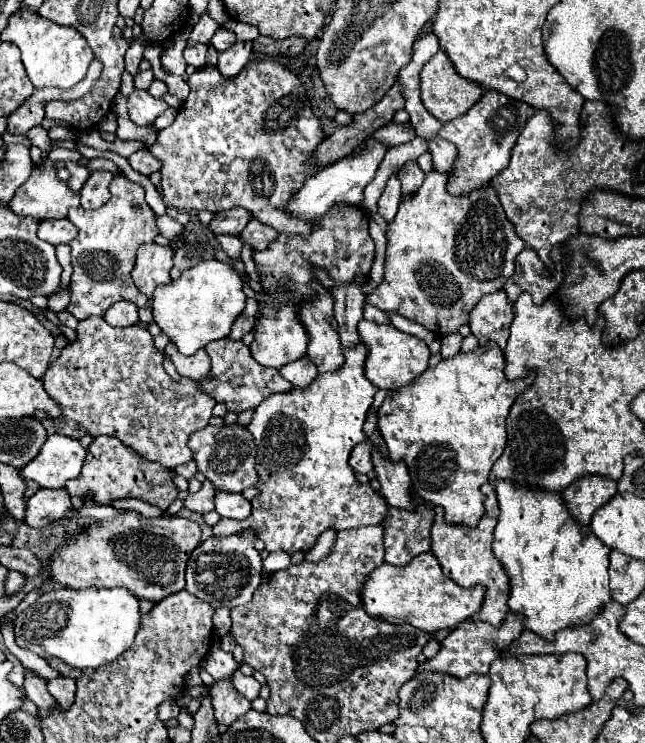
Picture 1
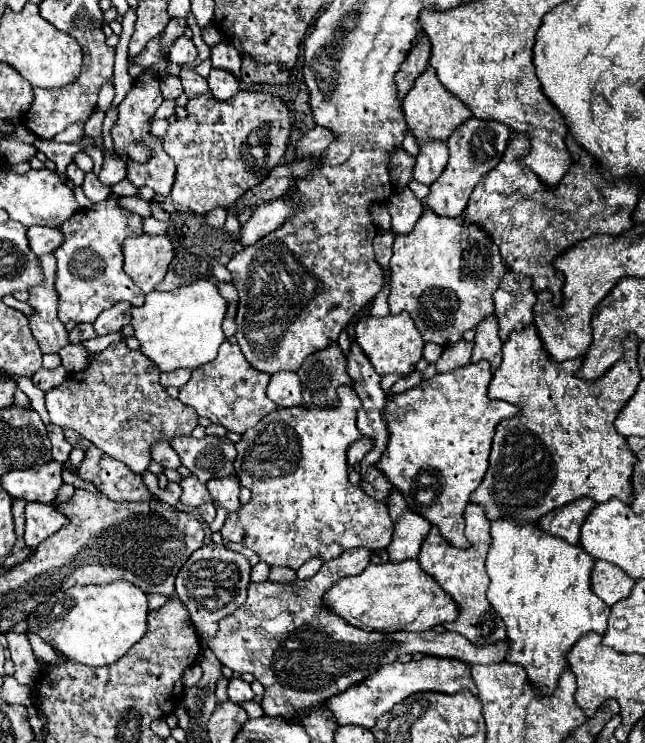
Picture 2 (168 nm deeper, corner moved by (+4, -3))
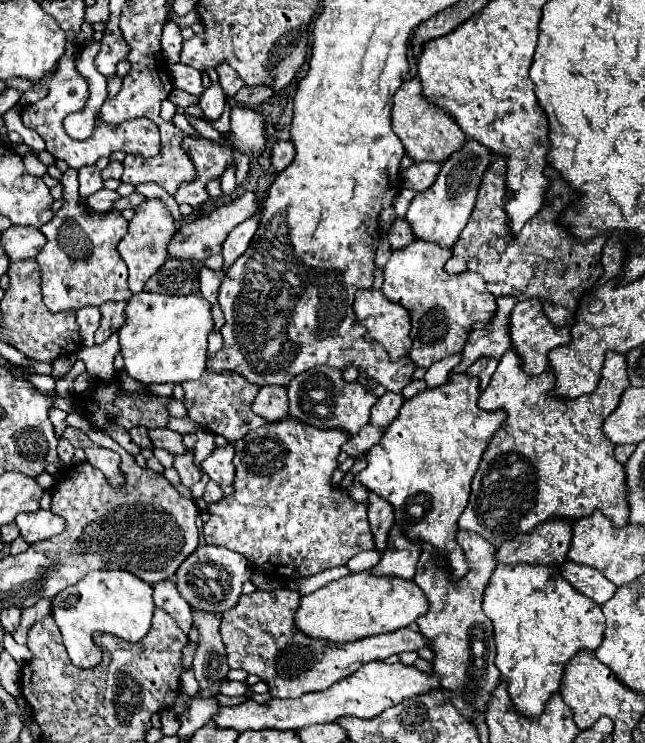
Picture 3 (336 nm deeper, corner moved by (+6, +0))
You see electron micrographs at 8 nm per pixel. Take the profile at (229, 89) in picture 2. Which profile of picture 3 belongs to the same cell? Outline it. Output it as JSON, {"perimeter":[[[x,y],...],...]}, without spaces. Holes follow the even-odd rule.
{"perimeter":[[[218,82],[210,84],[210,88],[206,88],[204,94],[200,96],[198,104],[204,110],[206,120],[220,118],[220,114],[224,112],[224,106],[226,106],[226,94],[222,92],[222,86]]]}

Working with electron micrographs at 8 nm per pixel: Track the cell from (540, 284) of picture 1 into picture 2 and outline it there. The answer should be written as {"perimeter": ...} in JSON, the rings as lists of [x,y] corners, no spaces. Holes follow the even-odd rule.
{"perimeter":[[[506,273],[500,279],[498,289],[494,291],[494,305],[502,343],[510,333],[522,331],[532,323],[532,305],[536,303],[536,293],[530,287],[532,283],[524,275]]]}

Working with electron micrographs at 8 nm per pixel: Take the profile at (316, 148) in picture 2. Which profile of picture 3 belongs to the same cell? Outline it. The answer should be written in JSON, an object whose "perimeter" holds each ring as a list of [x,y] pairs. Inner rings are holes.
{"perimeter":[[[292,140],[276,142],[274,148],[272,148],[272,166],[278,172],[282,172],[294,160],[294,154],[296,154],[296,150],[294,150],[294,142]]]}

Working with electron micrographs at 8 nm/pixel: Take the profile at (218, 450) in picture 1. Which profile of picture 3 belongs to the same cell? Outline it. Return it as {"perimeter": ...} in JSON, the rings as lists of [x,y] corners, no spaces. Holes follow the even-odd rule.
{"perimeter":[[[168,428],[150,430],[150,440],[154,440],[154,446],[156,446],[156,448],[164,448],[164,450],[172,452],[174,456],[190,452],[190,448],[184,446],[182,436],[180,436],[178,432],[174,432],[174,430],[168,430]]]}

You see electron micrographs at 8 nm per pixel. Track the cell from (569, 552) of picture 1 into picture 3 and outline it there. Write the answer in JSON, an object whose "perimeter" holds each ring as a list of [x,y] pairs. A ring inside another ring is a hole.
{"perimeter":[[[498,564],[484,590],[484,614],[494,622],[496,666],[508,682],[508,692],[516,710],[528,718],[538,718],[546,700],[560,690],[560,680],[566,662],[582,648],[596,650],[604,636],[604,614],[594,600],[576,592],[562,578],[562,568],[546,568],[546,564]]]}

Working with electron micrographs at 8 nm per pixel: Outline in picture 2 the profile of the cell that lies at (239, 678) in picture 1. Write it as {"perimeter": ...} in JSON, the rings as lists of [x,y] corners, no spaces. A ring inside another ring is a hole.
{"perimeter":[[[232,677],[230,683],[228,683],[228,697],[230,697],[230,701],[234,701],[234,703],[242,703],[242,701],[252,701],[254,693],[252,693],[250,685],[248,685],[244,679]]]}

